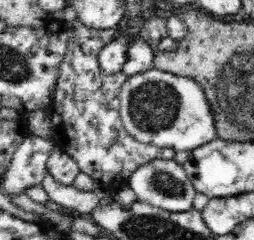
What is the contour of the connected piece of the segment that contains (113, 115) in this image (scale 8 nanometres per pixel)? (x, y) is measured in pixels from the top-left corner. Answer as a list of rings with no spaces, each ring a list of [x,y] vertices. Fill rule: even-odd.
[[[78,19],[66,23],[62,28],[68,35],[68,41],[66,41],[67,52],[62,57],[62,63],[59,65],[59,77],[55,84],[55,96],[48,111],[51,123],[56,128],[60,127],[60,138],[54,142],[58,149],[76,161],[80,172],[86,173],[86,175],[99,182],[104,193],[114,195],[120,189],[128,187],[128,177],[140,165],[158,158],[172,160],[175,151],[170,148],[161,148],[136,141],[126,131],[119,114],[120,101],[118,93],[122,83],[126,81],[127,75],[124,75],[122,72],[104,74],[98,68],[98,53],[102,51],[105,45],[114,40],[114,30],[90,28],[83,25]]]

